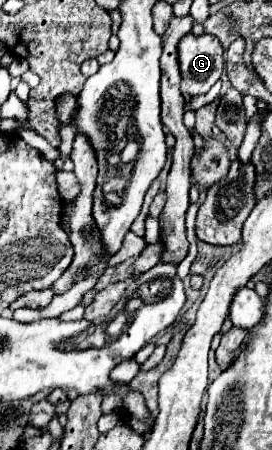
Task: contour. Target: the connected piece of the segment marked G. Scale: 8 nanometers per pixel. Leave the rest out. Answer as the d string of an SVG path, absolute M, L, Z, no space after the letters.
M187 34L179 44L181 64L181 92L207 94L211 86L221 78L225 62L223 48L215 36Z

